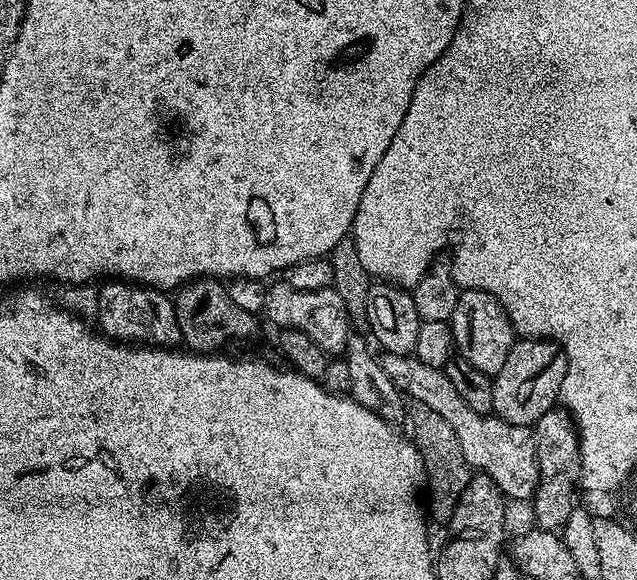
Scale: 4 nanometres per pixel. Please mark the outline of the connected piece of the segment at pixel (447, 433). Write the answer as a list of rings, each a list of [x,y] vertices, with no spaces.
[[[415,404],[411,408],[408,423],[412,425],[413,444],[423,460],[427,512],[434,523],[436,521],[441,525],[446,525],[452,520],[454,507],[462,491],[471,481],[472,468],[466,463],[462,447],[459,446],[458,435],[438,412],[432,411],[425,405]]]

